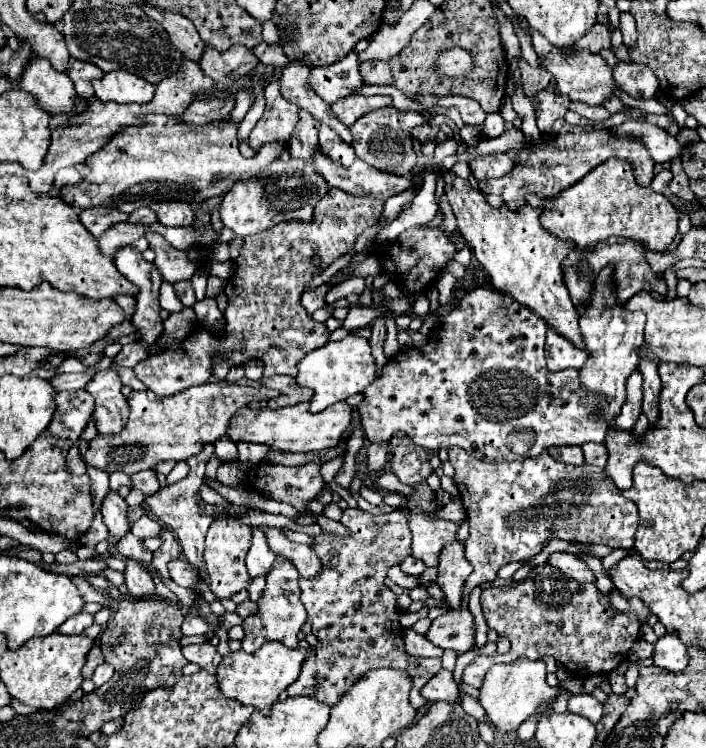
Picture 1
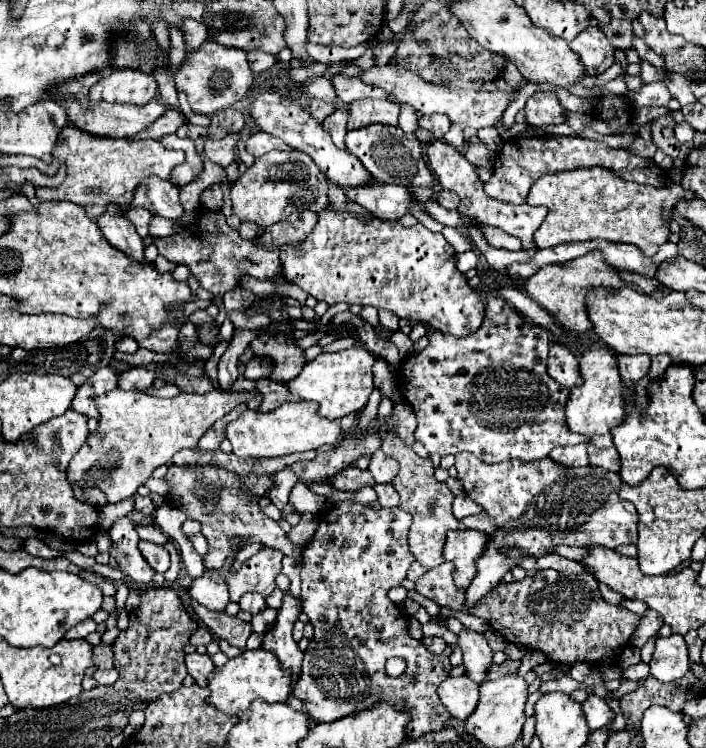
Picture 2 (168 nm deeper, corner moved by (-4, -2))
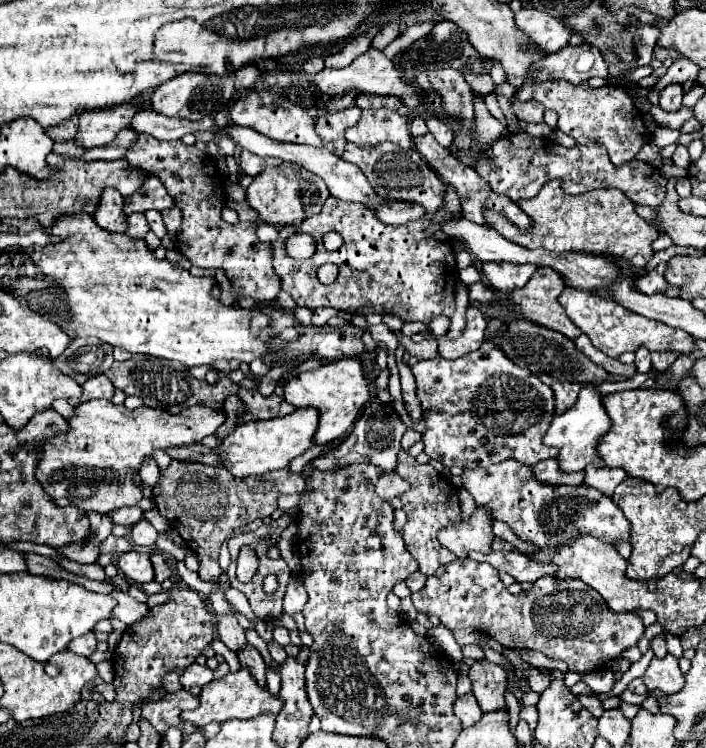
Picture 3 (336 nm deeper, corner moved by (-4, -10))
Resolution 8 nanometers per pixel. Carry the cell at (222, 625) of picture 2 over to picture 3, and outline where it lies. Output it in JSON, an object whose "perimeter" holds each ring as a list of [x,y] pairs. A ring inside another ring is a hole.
{"perimeter":[[[246,644],[246,646],[244,646],[242,650],[238,650],[236,654],[238,654],[240,664],[246,666],[246,668],[250,668],[250,672],[252,672],[254,678],[256,678],[256,682],[260,682],[262,686],[266,686],[266,676],[264,676],[264,674],[266,674],[266,664],[264,664],[260,652],[258,652],[252,644]]]}

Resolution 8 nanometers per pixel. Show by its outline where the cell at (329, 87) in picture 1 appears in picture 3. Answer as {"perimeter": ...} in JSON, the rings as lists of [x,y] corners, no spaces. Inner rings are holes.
{"perimeter":[[[360,94],[360,96],[356,96],[354,106],[358,106],[358,108],[390,108],[390,110],[398,110],[400,108],[400,100],[392,98],[392,96]]]}

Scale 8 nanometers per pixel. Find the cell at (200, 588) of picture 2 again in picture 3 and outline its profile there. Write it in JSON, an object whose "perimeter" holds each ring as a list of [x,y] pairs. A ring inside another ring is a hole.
{"perimeter":[[[218,616],[218,624],[216,624],[218,636],[220,640],[230,648],[230,650],[240,650],[240,646],[246,644],[244,638],[244,628],[236,622],[234,616]]]}

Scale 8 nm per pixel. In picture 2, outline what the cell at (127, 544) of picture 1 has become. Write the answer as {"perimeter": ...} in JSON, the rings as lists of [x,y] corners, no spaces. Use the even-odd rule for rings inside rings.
{"perimeter":[[[140,542],[140,552],[156,572],[164,574],[170,568],[170,556],[164,546],[158,546],[152,542]]]}

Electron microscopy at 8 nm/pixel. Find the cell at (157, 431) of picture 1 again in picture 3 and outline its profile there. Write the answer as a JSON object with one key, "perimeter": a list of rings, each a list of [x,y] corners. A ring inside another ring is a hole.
{"perimeter":[[[88,400],[76,408],[76,416],[68,420],[72,430],[68,436],[56,436],[44,442],[42,458],[38,462],[38,480],[48,490],[52,500],[60,506],[74,504],[80,510],[116,510],[122,506],[134,506],[142,500],[142,488],[134,482],[134,472],[140,470],[144,458],[152,456],[156,450],[168,450],[178,446],[188,446],[200,442],[204,436],[216,432],[218,426],[226,422],[224,410],[214,410],[208,406],[190,406],[180,414],[170,414],[160,408],[140,406],[128,410],[124,404],[114,404],[110,400]]]}

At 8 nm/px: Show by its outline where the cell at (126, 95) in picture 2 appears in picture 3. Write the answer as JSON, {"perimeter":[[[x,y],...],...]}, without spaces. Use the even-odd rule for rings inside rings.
{"perimeter":[[[144,96],[110,108],[84,110],[80,114],[80,128],[76,134],[76,142],[84,148],[110,144],[120,130],[130,126],[134,114],[142,110],[142,106],[144,106]]]}

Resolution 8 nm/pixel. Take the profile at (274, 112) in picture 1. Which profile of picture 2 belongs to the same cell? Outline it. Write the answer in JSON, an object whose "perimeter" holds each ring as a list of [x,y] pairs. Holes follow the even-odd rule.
{"perimeter":[[[256,132],[246,140],[246,150],[254,156],[260,158],[270,150],[290,150],[290,146],[286,146],[284,142],[280,142],[278,138],[266,134],[266,132]]]}

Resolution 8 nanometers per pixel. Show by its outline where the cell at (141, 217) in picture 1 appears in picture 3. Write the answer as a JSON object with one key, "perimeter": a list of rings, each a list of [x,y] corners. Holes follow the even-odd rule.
{"perimeter":[[[130,214],[128,216],[128,236],[132,240],[144,240],[144,236],[148,234],[148,222],[146,222],[146,216],[144,214]]]}

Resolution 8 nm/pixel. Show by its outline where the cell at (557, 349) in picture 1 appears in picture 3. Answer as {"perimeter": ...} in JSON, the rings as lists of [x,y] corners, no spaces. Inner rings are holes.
{"perimeter":[[[544,374],[540,378],[542,378],[544,384],[548,384],[554,390],[554,396],[556,396],[556,414],[564,414],[566,410],[570,410],[576,404],[578,392],[580,392],[578,384],[574,384],[574,382],[560,382],[558,378],[554,378],[550,374]]]}

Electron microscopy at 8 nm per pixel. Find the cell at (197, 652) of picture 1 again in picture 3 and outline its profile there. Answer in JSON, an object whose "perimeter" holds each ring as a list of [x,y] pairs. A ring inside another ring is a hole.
{"perimeter":[[[192,664],[192,666],[188,666],[188,670],[184,670],[184,674],[180,674],[180,682],[182,682],[184,690],[198,696],[202,686],[212,682],[212,670],[208,666]]]}

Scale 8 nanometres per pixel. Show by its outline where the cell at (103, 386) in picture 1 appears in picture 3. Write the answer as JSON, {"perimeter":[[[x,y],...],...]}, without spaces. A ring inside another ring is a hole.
{"perimeter":[[[92,376],[84,382],[82,386],[82,396],[80,402],[92,400],[92,398],[112,398],[114,396],[114,386],[106,376]]]}

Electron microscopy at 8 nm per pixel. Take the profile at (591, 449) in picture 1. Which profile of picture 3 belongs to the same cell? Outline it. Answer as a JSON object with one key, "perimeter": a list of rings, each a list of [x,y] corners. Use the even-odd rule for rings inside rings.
{"perimeter":[[[594,464],[592,466],[586,466],[586,478],[584,478],[584,484],[588,486],[594,486],[598,490],[604,490],[604,494],[612,496],[614,494],[614,488],[626,478],[626,472],[622,468],[610,468],[610,466],[602,466],[602,468],[596,468]]]}

